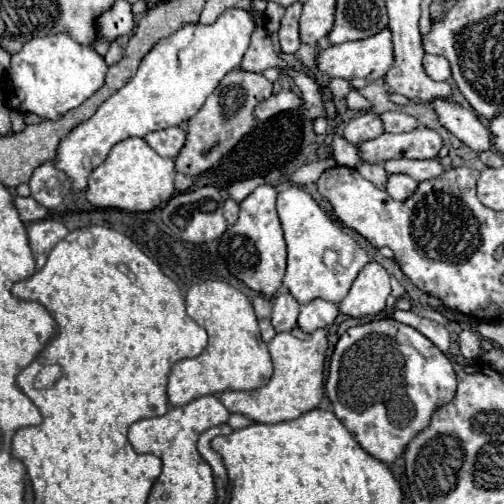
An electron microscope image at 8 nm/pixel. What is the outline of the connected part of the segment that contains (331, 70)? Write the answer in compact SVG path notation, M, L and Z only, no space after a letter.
M384 29L378 35L362 41L350 41L342 45L328 45L316 51L316 69L328 77L342 77L342 79L380 79L392 65L392 41L390 31Z

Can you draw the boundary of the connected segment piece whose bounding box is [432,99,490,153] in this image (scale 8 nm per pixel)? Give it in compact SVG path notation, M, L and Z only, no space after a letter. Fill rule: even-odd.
M436 99L432 105L440 123L464 145L468 145L476 153L484 153L490 149L490 131L480 123L474 111L468 111L458 103L444 99Z

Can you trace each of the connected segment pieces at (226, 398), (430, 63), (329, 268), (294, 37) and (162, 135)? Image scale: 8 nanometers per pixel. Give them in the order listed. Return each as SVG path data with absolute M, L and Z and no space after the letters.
M318 329L310 339L298 339L292 333L278 333L270 343L268 351L274 361L272 379L254 391L226 391L220 401L230 413L240 413L256 423L280 423L292 421L300 415L316 409L324 397L324 361L326 361L328 339L326 331Z
M424 55L424 69L434 81L446 81L450 77L450 63L440 55Z
M298 185L280 191L276 207L288 245L288 269L284 275L284 285L300 305L318 297L340 303L360 269L370 261L366 251L336 223L332 223L314 197Z
M292 3L286 7L286 15L282 19L282 25L278 29L278 39L280 39L280 49L282 53L296 53L300 47L298 39L298 17L302 11L302 3Z
M168 127L160 131L152 131L144 137L144 141L162 157L174 159L178 151L184 147L184 129L182 127Z

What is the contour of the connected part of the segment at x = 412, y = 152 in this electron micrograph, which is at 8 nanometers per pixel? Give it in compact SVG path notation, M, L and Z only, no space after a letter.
M416 127L408 133L382 133L372 141L364 141L360 145L362 159L368 163L380 163L384 159L434 159L442 149L442 137L428 129Z

